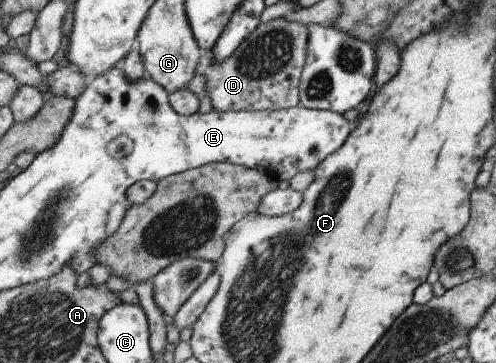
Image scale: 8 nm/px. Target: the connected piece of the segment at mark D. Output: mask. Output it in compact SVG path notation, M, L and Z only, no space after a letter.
M285 16L258 24L237 49L219 64L210 66L205 74L205 89L209 93L213 110L220 112L275 111L299 105L298 83L306 56L309 27L299 22L290 22Z

